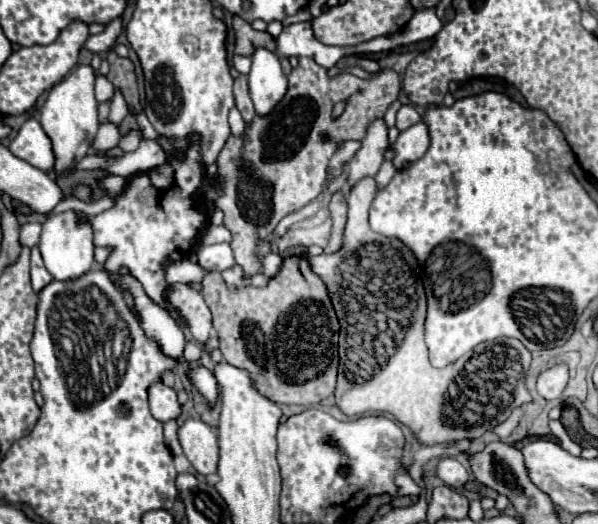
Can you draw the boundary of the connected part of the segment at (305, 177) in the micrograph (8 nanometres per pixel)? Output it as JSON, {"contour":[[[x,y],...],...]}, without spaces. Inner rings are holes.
{"contour":[[[301,56],[299,70],[289,74],[289,90],[273,114],[265,118],[255,116],[245,126],[241,138],[229,136],[217,158],[219,178],[225,180],[225,190],[219,188],[215,208],[225,212],[225,228],[233,236],[231,248],[235,262],[243,268],[245,278],[263,272],[263,256],[271,252],[267,238],[281,218],[319,196],[327,162],[337,152],[339,142],[363,140],[371,122],[383,118],[385,112],[343,112],[337,120],[333,118],[333,106],[337,102],[361,106],[371,82],[375,84],[375,80],[361,80],[351,74],[329,78],[323,66]],[[323,136],[329,136],[331,142],[325,142]]]}

